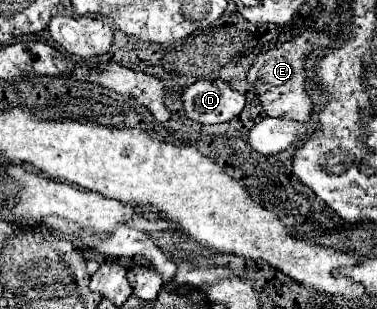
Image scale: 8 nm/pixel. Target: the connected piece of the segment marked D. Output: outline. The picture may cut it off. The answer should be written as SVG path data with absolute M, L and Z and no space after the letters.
M199 80L183 90L183 106L195 122L221 124L243 110L245 96L223 80Z

